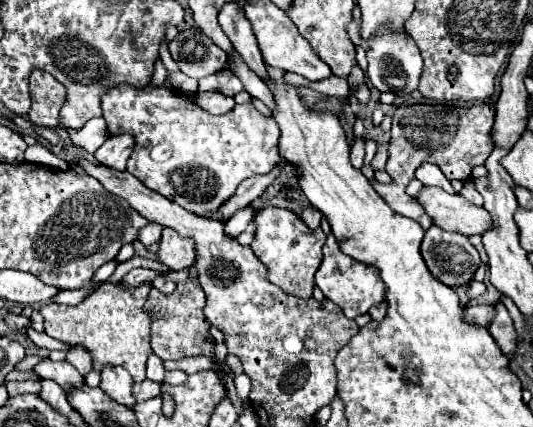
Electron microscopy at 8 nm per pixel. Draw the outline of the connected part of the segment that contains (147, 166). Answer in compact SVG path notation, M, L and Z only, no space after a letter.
M119 83L119 87L113 87L105 95L101 95L101 109L109 133L129 133L135 137L135 149L127 161L127 171L135 175L145 187L167 195L167 199L179 203L181 207L187 207L187 211L197 215L217 211L235 193L241 181L245 181L247 177L265 175L281 161L277 149L279 127L275 119L259 113L251 101L235 105L225 115L211 115L191 99L181 97L165 85L147 85L143 89L137 89L129 83Z

